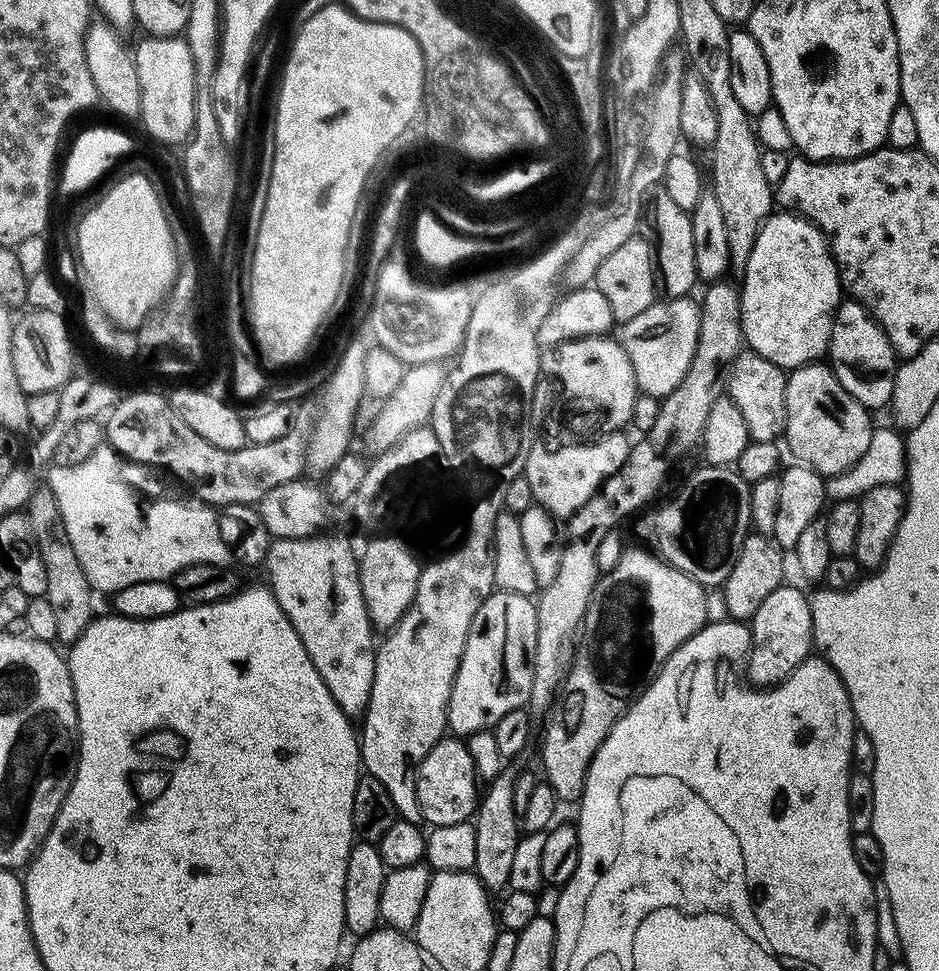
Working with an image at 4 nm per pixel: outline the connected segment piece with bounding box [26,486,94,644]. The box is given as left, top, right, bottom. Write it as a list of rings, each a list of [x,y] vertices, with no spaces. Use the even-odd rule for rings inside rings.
[[[37,487],[36,492],[26,505],[26,515],[33,528],[42,560],[44,560],[48,581],[45,596],[50,602],[50,606],[53,607],[53,615],[55,615],[56,640],[59,643],[71,644],[93,619],[92,599],[94,599],[94,593],[92,587],[86,579],[86,574],[82,571],[78,554],[75,553],[74,546],[71,545],[70,536],[66,531],[65,523],[62,522],[58,502],[54,498],[51,488]]]

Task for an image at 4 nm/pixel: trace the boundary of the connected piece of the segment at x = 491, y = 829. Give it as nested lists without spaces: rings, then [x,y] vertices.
[[[505,770],[500,776],[487,781],[488,790],[479,797],[474,813],[474,835],[476,835],[476,858],[473,873],[490,892],[507,887],[514,850],[522,835],[522,820],[515,812],[514,796],[517,777]]]

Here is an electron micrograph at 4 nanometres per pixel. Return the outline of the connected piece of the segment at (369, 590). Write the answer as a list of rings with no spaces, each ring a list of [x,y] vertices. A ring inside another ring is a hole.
[[[380,536],[377,540],[370,541],[365,546],[364,552],[362,548],[358,559],[360,561],[360,589],[373,629],[391,630],[412,605],[412,599],[418,590],[421,561],[416,561],[416,556],[408,549],[407,542],[399,540],[396,536]]]

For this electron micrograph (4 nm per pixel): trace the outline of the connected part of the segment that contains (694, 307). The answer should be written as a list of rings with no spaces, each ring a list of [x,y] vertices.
[[[664,298],[642,310],[638,318],[623,321],[622,328],[622,343],[630,358],[630,366],[634,366],[637,389],[643,395],[657,398],[669,396],[678,390],[682,378],[686,378],[686,370],[690,370],[690,362],[698,346],[699,303],[692,298]]]

